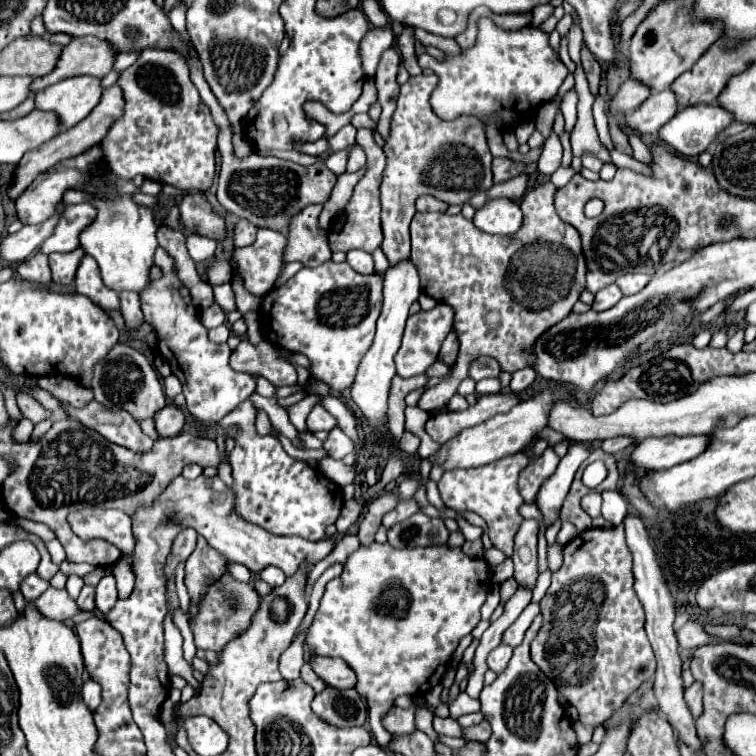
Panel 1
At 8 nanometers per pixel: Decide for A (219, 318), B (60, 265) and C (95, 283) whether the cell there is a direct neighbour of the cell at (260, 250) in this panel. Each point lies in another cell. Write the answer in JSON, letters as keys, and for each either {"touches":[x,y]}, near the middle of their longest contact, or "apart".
{"A":"apart","B":"apart","C":"apart"}

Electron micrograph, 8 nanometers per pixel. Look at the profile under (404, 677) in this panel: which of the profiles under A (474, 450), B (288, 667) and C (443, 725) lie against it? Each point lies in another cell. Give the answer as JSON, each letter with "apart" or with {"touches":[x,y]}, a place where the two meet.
{"A":"apart","B":{"touches":[304,641]},"C":"apart"}

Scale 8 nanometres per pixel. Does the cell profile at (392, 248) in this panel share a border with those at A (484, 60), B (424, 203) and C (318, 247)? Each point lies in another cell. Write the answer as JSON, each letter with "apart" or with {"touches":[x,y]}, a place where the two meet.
{"A":{"touches":[453,118]},"B":{"touches":[433,197]},"C":"apart"}

